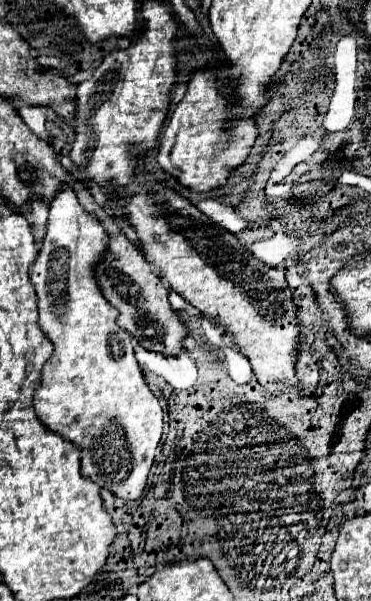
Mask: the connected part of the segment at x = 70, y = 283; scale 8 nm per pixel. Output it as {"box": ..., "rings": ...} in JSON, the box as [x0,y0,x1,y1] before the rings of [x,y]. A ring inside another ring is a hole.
{"box":[30,185,162,499],"rings":[[[64,185],[50,201],[50,217],[42,249],[30,265],[30,279],[38,293],[40,327],[54,343],[54,353],[44,365],[40,387],[34,393],[34,409],[46,429],[80,449],[82,475],[122,499],[140,499],[144,493],[154,453],[162,437],[162,407],[144,381],[134,357],[134,341],[128,331],[116,325],[118,309],[112,307],[96,281],[96,265],[108,251],[108,235],[102,223],[78,203],[76,193]]]}

